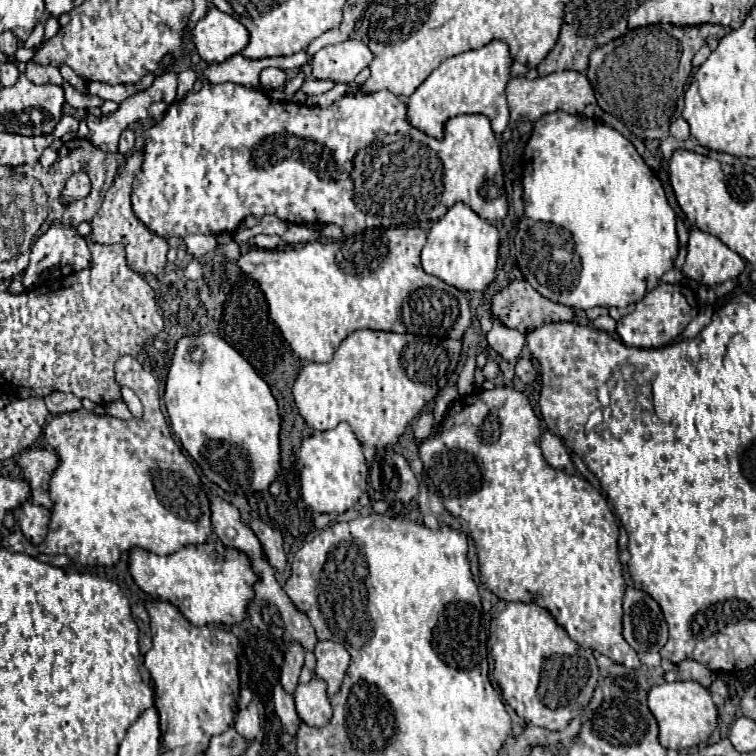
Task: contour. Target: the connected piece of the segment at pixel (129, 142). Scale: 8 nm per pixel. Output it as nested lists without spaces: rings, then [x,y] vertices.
[[[126,130],[126,132],[122,132],[122,136],[120,136],[120,148],[118,148],[118,152],[120,154],[128,154],[132,148],[134,148],[134,138],[136,138],[136,134],[134,134],[134,130]]]

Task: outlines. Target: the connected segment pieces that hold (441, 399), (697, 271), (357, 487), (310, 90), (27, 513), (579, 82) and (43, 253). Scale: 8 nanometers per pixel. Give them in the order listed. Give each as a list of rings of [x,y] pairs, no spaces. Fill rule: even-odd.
[[[456,384],[446,386],[444,390],[438,392],[438,396],[436,396],[436,400],[434,400],[434,420],[436,420],[436,428],[438,428],[438,430],[440,430],[440,424],[442,424],[444,416],[446,416],[446,412],[448,412],[450,402],[452,402],[456,396],[458,396]]]
[[[690,230],[688,256],[682,272],[706,286],[716,286],[720,282],[736,278],[744,270],[744,260],[722,244],[716,236],[702,230]]]
[[[346,422],[326,432],[314,432],[310,438],[306,438],[298,452],[298,460],[302,500],[316,512],[342,514],[352,508],[358,502],[360,494],[366,490],[368,468],[364,454],[360,442]]]
[[[316,79],[306,80],[301,86],[302,90],[308,96],[319,95],[329,91],[334,86],[332,81],[320,81]]]
[[[26,500],[16,510],[16,522],[18,522],[20,530],[24,532],[24,536],[36,546],[36,544],[44,542],[44,538],[46,538],[48,522],[50,522],[50,510],[36,506],[36,504]]]
[[[554,72],[542,78],[534,78],[534,80],[526,80],[522,76],[512,78],[506,86],[506,96],[508,96],[508,106],[510,106],[510,118],[512,120],[538,120],[540,116],[544,116],[546,112],[554,112],[554,110],[564,110],[568,114],[582,114],[584,108],[592,102],[596,102],[594,98],[594,90],[586,78],[586,74],[582,72]]]
[[[54,224],[32,248],[28,267],[22,275],[24,288],[38,288],[42,284],[42,272],[58,264],[72,264],[74,270],[86,270],[92,266],[92,254],[86,240],[80,238],[74,228]]]

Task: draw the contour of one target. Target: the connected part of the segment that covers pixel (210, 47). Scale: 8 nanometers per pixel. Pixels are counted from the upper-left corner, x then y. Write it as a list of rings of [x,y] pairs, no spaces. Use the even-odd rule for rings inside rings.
[[[214,6],[196,22],[190,36],[200,58],[208,64],[224,62],[226,58],[242,52],[250,38],[248,30],[238,20],[218,12]]]

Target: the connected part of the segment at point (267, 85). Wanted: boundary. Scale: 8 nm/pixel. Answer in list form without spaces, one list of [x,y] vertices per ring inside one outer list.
[[[264,68],[260,74],[260,84],[264,90],[278,90],[286,84],[288,76],[280,68]]]

